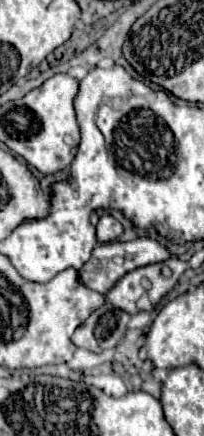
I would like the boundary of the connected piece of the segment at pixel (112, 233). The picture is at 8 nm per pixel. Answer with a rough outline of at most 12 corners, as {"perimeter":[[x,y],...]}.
{"perimeter":[[111,214],[99,218],[97,242],[115,242],[123,226]]}

